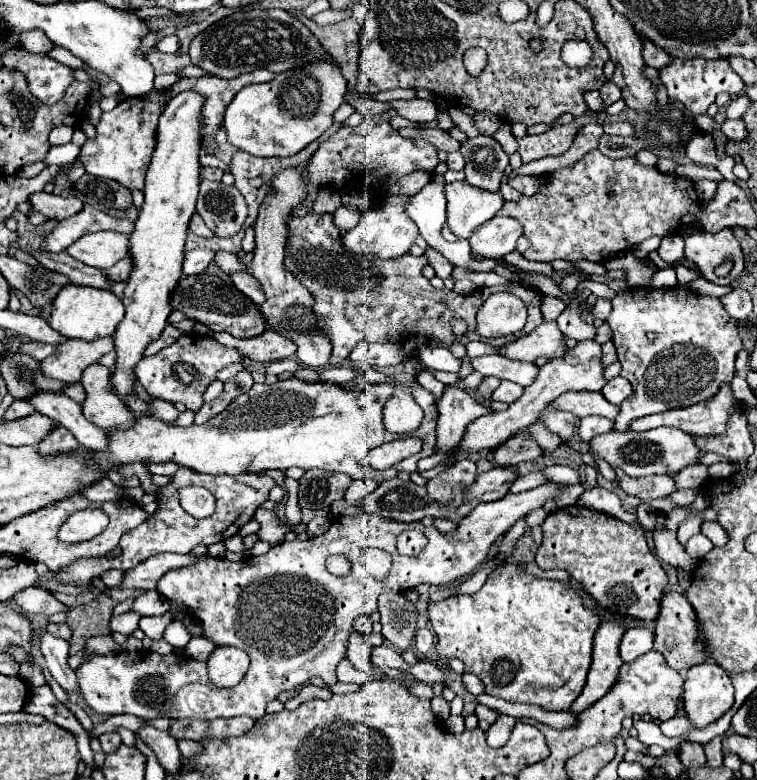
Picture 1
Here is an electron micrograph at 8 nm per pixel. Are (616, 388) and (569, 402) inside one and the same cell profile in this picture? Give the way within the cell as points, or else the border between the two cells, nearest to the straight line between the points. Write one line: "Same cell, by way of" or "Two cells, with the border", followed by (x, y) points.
Two cells, with the border (600, 392), (602, 393), (602, 396), (605, 397), (607, 401), (609, 401), (610, 404), (620, 406)

